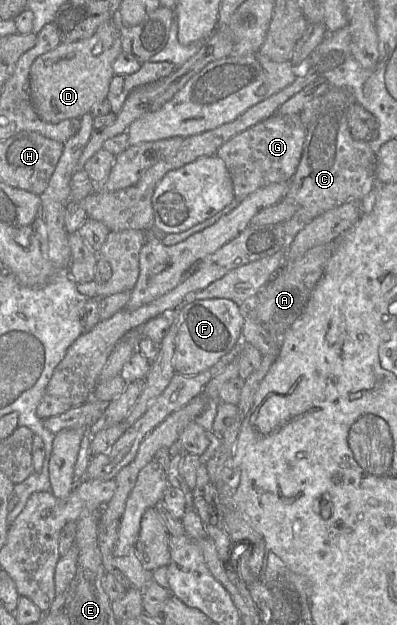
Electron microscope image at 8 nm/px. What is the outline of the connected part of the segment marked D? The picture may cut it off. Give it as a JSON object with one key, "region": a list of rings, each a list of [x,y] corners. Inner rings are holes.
{"region":[[[111,20],[103,23],[90,38],[70,43],[61,42],[53,50],[37,57],[30,67],[29,92],[39,118],[44,122],[56,124],[65,119],[80,118],[90,113],[94,105],[107,99],[110,81],[115,75],[112,65],[121,52],[121,33]]]}

